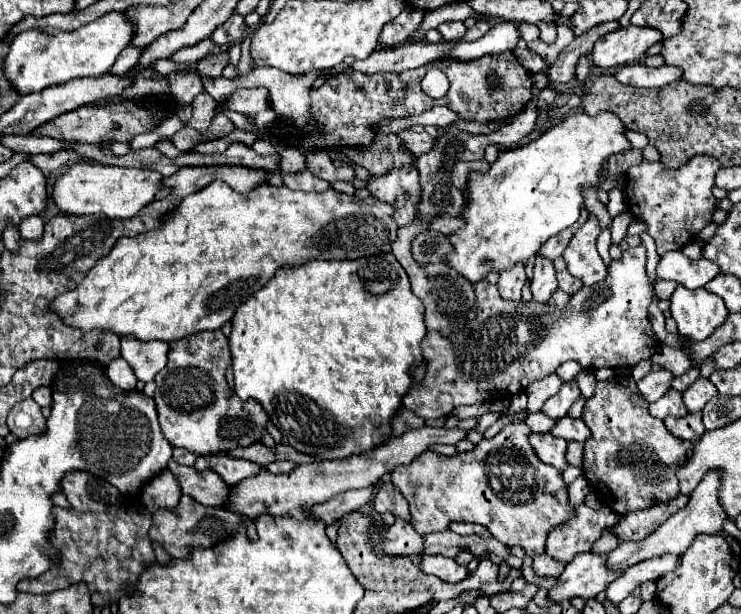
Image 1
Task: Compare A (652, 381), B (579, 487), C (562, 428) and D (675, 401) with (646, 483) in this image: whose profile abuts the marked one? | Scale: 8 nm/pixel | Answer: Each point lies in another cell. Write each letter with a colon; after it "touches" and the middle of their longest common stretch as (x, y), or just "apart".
A: touches (640, 394)
B: touches (588, 481)
C: touches (589, 428)
D: touches (653, 415)

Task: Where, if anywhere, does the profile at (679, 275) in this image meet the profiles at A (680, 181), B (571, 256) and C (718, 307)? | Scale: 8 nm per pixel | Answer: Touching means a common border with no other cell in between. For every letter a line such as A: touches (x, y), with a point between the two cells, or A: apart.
A: touches (670, 251)
B: apart
C: touches (689, 287)

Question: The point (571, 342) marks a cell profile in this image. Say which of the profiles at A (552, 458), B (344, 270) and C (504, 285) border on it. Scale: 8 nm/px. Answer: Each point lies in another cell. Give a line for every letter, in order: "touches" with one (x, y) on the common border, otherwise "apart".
A: apart
B: touches (424, 369)
C: touches (502, 297)

